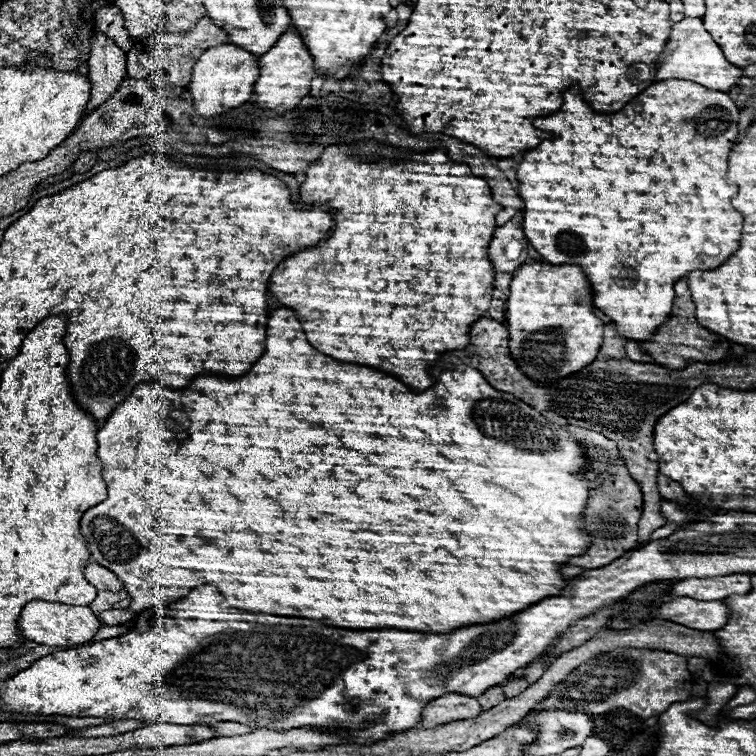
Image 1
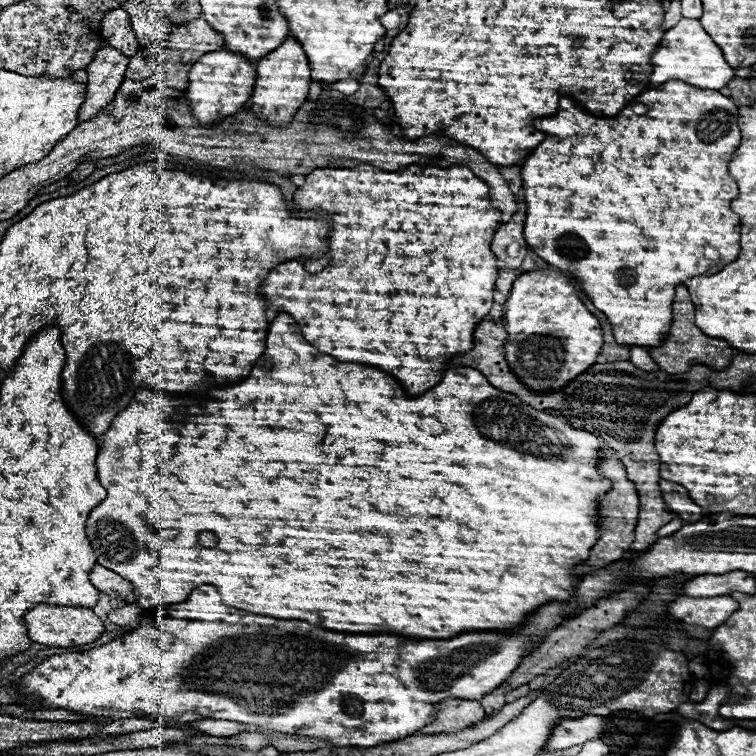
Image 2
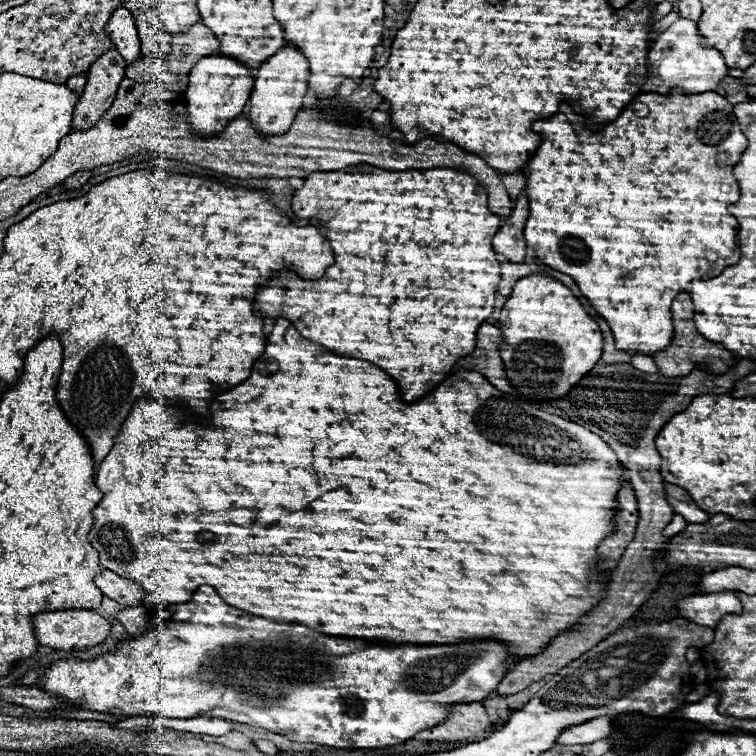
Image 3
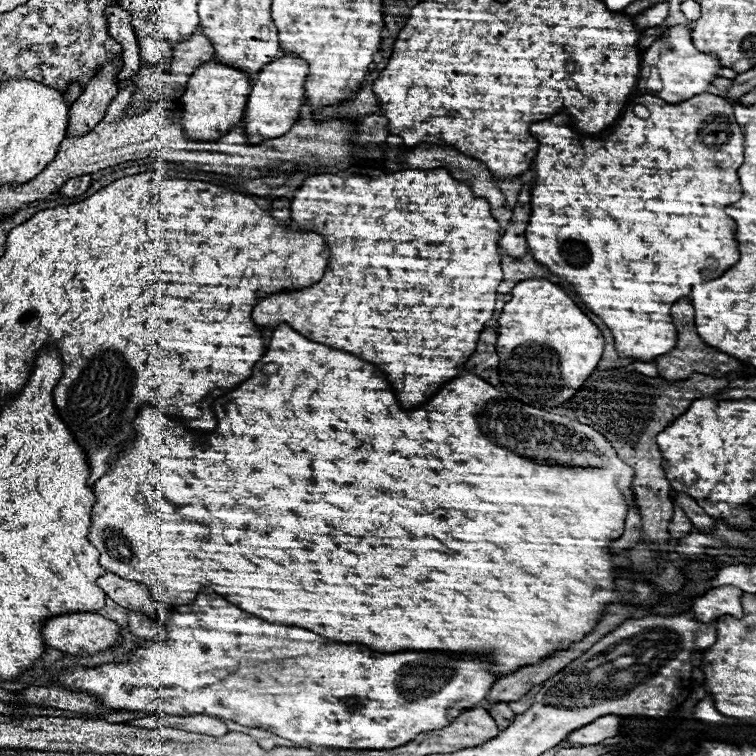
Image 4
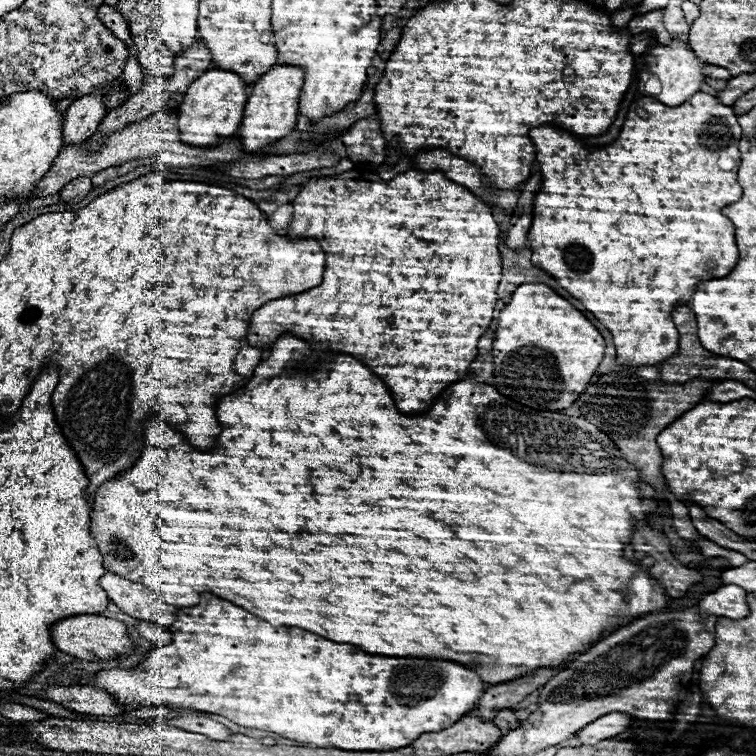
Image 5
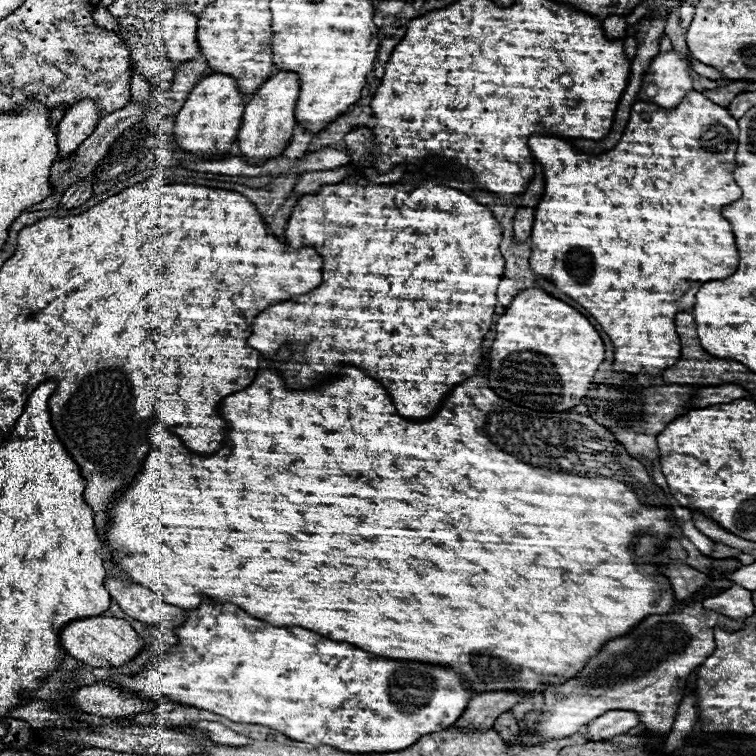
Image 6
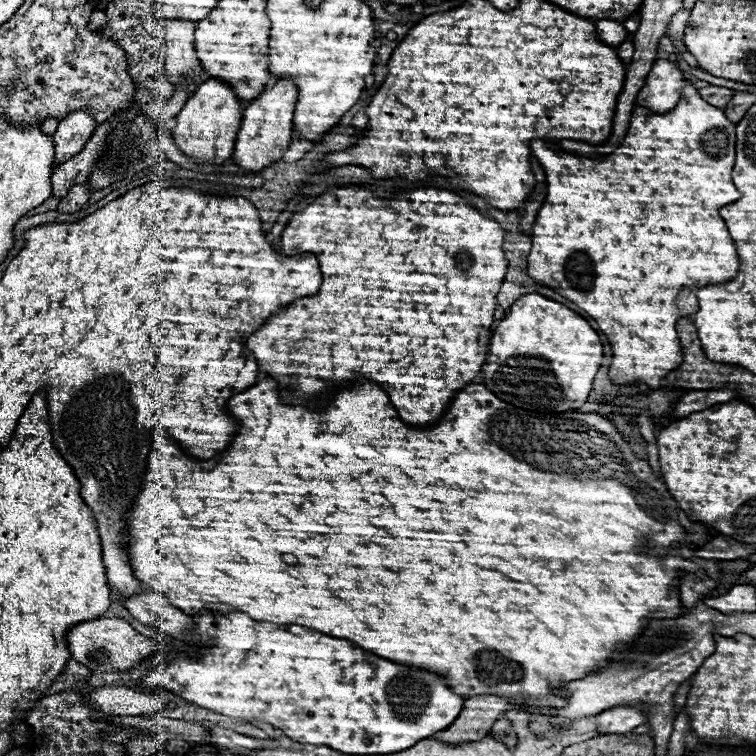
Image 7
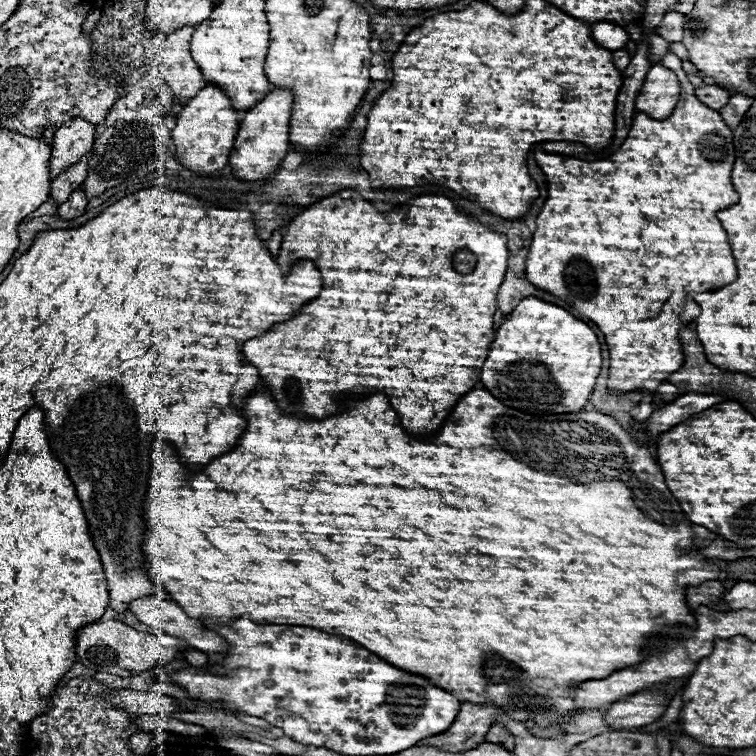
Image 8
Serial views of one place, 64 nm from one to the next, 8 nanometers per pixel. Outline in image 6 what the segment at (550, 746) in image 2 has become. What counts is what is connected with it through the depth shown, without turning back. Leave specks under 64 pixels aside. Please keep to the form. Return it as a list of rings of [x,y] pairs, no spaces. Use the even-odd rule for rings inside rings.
[[[612,710],[590,722],[588,736],[590,736],[590,740],[604,740],[608,736],[618,736],[620,732],[628,732],[630,728],[634,728],[638,724],[640,724],[640,718],[636,712]]]

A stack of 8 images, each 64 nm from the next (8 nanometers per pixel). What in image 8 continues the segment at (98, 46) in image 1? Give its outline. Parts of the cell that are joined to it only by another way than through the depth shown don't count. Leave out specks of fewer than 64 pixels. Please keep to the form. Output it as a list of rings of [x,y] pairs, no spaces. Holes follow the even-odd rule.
[[[74,118],[60,126],[54,136],[52,144],[52,156],[48,160],[50,164],[50,176],[60,176],[68,164],[76,164],[80,156],[88,154],[94,144],[94,124]]]

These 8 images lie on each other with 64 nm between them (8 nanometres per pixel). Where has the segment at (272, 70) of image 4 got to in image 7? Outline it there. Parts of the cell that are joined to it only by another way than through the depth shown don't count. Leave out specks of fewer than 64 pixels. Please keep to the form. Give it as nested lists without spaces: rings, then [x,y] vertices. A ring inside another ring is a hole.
[[[276,80],[272,88],[264,90],[256,100],[252,100],[246,106],[236,146],[232,152],[232,160],[236,162],[236,166],[244,168],[244,174],[256,176],[284,156],[284,152],[292,142],[292,116],[296,100],[298,100],[296,86],[290,80]]]

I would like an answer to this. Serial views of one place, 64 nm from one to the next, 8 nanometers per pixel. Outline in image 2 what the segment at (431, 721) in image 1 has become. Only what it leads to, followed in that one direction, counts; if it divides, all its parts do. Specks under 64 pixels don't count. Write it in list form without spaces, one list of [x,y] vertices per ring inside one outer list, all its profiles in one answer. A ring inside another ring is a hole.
[[[444,700],[436,704],[438,714],[436,720],[424,726],[420,732],[458,732],[460,728],[468,728],[468,724],[476,724],[476,720],[484,720],[484,708],[478,700]]]

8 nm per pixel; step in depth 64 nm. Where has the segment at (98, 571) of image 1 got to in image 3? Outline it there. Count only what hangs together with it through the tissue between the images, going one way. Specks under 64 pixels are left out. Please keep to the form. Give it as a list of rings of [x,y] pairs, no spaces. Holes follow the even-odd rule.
[[[102,568],[102,572],[94,578],[94,584],[104,592],[104,596],[112,598],[114,602],[120,602],[122,606],[142,606],[144,588],[140,588],[132,580],[114,574],[112,570]]]

